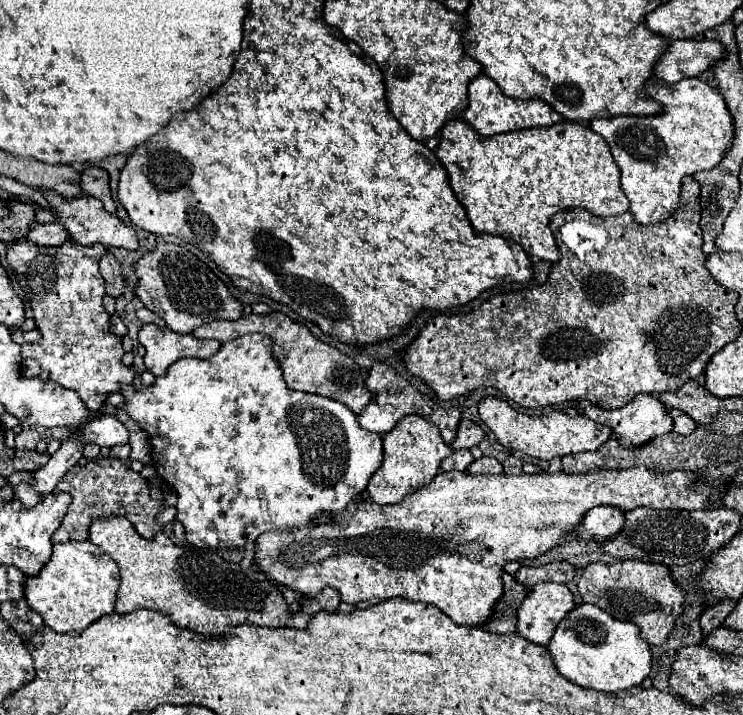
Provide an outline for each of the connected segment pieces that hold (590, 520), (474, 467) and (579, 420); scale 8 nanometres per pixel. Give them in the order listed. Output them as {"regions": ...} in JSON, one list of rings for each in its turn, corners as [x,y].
{"regions":[[[[594,507],[592,513],[584,515],[584,521],[580,525],[582,535],[594,537],[594,539],[612,539],[616,537],[624,527],[624,511],[618,507]]],[[[482,457],[482,459],[476,459],[472,465],[470,465],[470,469],[468,469],[468,473],[470,475],[500,475],[504,469],[502,469],[502,463],[498,461],[498,459],[494,459],[494,457]]],[[[486,397],[480,403],[478,413],[480,413],[480,419],[486,423],[486,427],[490,427],[490,431],[496,435],[496,439],[504,447],[516,449],[520,453],[526,453],[536,459],[546,459],[546,461],[550,461],[552,457],[574,455],[580,451],[594,451],[600,445],[604,445],[612,435],[612,429],[598,425],[596,421],[592,421],[584,415],[570,417],[566,413],[552,411],[548,415],[530,417],[530,415],[516,411],[514,407],[510,407],[506,401],[502,401],[498,397]]]]}

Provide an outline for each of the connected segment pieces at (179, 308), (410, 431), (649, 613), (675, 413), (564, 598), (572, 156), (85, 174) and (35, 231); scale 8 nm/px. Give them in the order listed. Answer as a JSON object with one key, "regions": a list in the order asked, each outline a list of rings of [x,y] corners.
{"regions":[[[[158,243],[158,247],[146,253],[136,263],[138,287],[136,295],[152,313],[160,315],[166,325],[176,333],[192,333],[194,327],[210,323],[214,319],[238,319],[242,315],[242,303],[230,297],[226,285],[212,275],[208,265],[196,259],[186,247],[174,243]]],[[[406,415],[396,423],[392,431],[384,435],[384,461],[380,469],[370,477],[366,487],[372,501],[378,505],[400,503],[406,493],[414,493],[416,489],[428,485],[440,471],[442,459],[446,459],[450,453],[452,447],[440,439],[440,431],[434,423],[428,423],[418,415]]],[[[624,559],[616,563],[590,563],[580,577],[580,597],[584,603],[598,605],[620,621],[632,621],[640,627],[640,635],[650,645],[660,645],[674,629],[676,617],[682,613],[684,591],[672,581],[666,565]]],[[[668,409],[668,413],[674,419],[674,431],[680,435],[690,435],[696,429],[696,421],[692,417],[688,417],[686,413],[678,411],[678,409]]],[[[538,583],[518,609],[518,635],[536,643],[548,645],[556,625],[576,607],[574,595],[566,585]]],[[[448,121],[448,125],[440,131],[436,157],[446,167],[450,187],[456,199],[460,199],[464,205],[476,231],[512,239],[522,245],[530,257],[540,257],[550,263],[560,259],[556,239],[548,227],[552,215],[576,207],[582,207],[596,217],[612,217],[628,211],[628,199],[620,187],[620,171],[608,149],[608,143],[582,123],[560,121],[550,127],[532,127],[494,137],[480,137],[468,127],[466,121]]],[[[90,165],[86,171],[82,171],[80,185],[82,185],[82,191],[86,195],[100,199],[108,213],[116,213],[116,205],[114,205],[114,199],[110,195],[110,187],[108,187],[108,173],[104,169]]],[[[34,223],[32,225],[32,231],[28,233],[28,241],[36,243],[36,245],[58,247],[58,245],[70,241],[70,233],[64,231],[64,227],[60,223],[50,223],[50,225]]]]}

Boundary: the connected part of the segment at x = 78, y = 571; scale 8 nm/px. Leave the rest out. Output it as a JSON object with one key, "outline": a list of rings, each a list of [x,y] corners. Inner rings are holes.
{"outline":[[[66,541],[56,543],[50,561],[42,567],[36,577],[28,577],[24,593],[28,605],[42,615],[44,623],[58,631],[82,631],[92,625],[98,617],[114,611],[116,591],[120,585],[118,567],[114,561],[90,541]]]}

